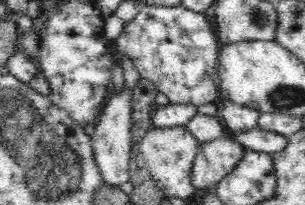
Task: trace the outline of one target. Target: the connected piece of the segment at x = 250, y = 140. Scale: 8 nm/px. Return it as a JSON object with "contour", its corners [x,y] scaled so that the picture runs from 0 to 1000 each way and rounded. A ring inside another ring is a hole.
{"contour":[[[836,615],[830,634],[803,634],[803,644],[764,644],[744,624],[738,663],[777,683],[784,702],[797,702],[810,732],[830,741],[869,741],[869,751],[895,751],[915,741],[941,712],[941,673],[908,654],[908,644],[875,644],[849,615]]]}

